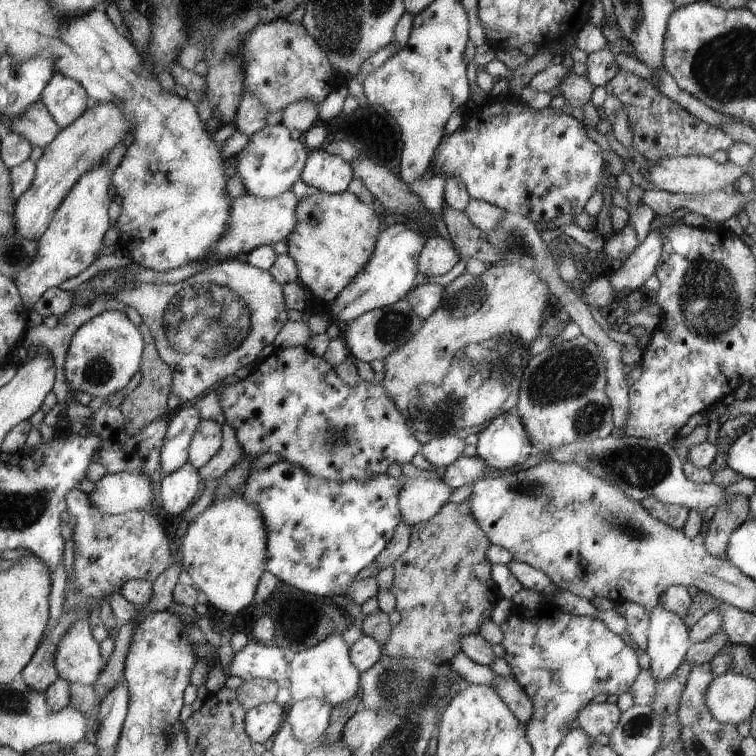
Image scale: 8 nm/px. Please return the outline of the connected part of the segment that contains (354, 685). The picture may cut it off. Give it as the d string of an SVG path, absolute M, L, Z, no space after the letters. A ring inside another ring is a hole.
M331 634L320 644L290 655L287 687L291 692L293 702L303 701L314 697L321 701L328 701L332 708L347 700L353 699L360 690L362 672L350 662L348 646L340 634Z

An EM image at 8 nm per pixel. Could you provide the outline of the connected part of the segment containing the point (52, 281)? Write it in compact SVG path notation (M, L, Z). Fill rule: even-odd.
M106 163L94 168L94 170L82 175L80 181L72 188L68 198L64 200L60 207L57 208L53 216L53 222L50 223L49 230L38 240L38 246L34 260L14 276L13 280L17 285L19 294L27 310L31 310L37 300L44 295L52 286L60 286L64 280L78 276L82 270L88 266L104 252L104 234L110 228L110 216L108 216L108 206L113 194L108 194L110 190L110 172Z

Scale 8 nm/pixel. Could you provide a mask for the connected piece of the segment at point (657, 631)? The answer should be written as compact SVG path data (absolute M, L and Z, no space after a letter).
M656 606L650 612L645 652L650 656L649 671L654 680L666 680L684 662L691 645L689 628L682 617Z

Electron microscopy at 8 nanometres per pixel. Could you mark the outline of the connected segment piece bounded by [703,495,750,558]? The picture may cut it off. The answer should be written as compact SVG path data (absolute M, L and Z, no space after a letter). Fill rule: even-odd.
M733 495L725 503L716 507L714 516L709 521L703 544L712 556L725 558L729 540L734 531L748 518L749 498Z

